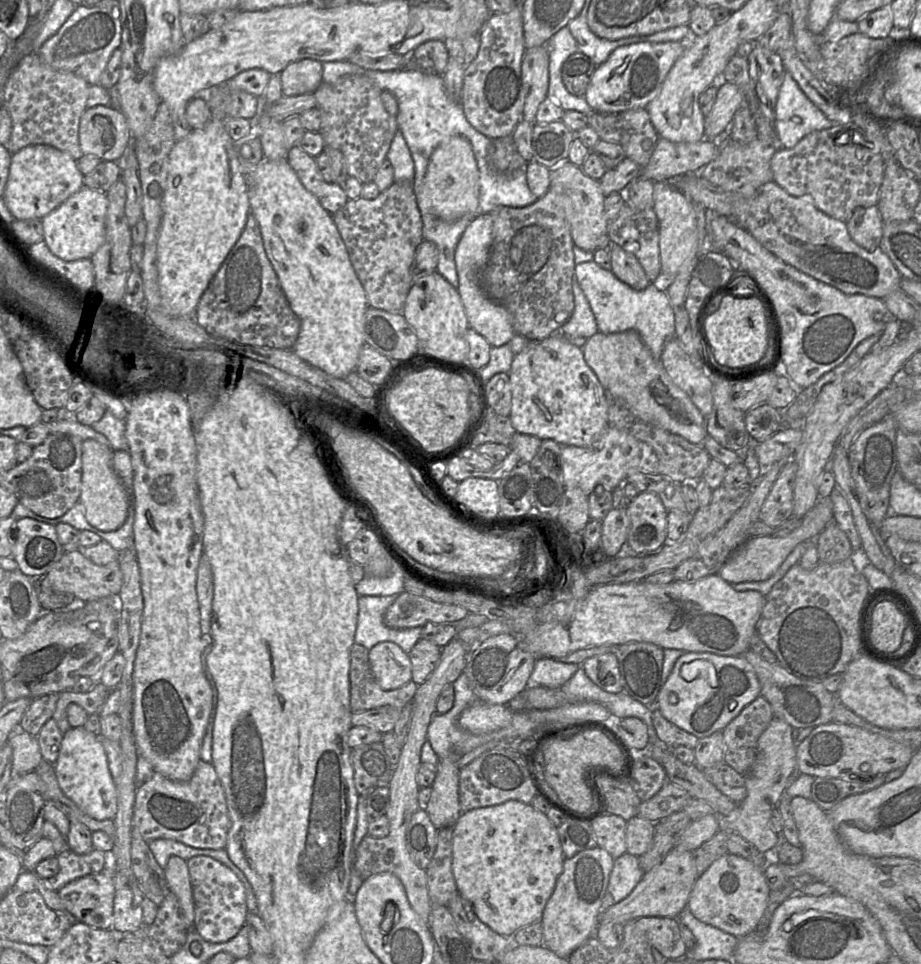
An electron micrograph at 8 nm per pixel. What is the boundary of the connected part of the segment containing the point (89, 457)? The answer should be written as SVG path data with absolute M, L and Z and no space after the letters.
M93 439L82 443L82 478L80 503L89 524L101 531L120 528L128 516L130 494L113 469L113 450Z

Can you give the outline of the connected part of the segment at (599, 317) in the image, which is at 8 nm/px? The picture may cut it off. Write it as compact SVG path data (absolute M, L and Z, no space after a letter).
M594 261L575 265L574 276L590 304L598 332L611 334L635 330L653 356L661 359L666 343L675 337L674 309L664 290L665 284L650 283L644 290L637 291Z

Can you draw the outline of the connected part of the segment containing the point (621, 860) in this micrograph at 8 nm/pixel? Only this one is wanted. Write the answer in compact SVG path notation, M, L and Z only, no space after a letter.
M628 852L614 859L607 886L607 891L612 895L614 902L618 903L626 898L644 873L639 865L639 858Z

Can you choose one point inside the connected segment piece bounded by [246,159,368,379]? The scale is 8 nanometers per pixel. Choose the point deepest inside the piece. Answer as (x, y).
(301, 240)

